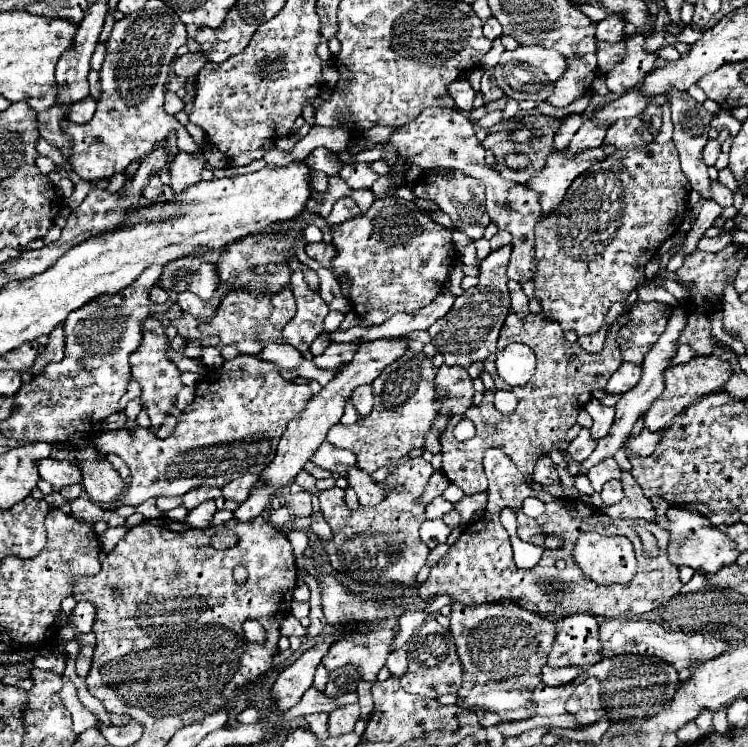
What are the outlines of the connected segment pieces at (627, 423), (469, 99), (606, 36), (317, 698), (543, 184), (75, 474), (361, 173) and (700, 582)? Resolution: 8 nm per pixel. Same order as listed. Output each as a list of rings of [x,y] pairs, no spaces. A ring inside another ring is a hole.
[[[677,307],[677,309],[673,309],[673,315],[671,315],[671,319],[669,319],[665,331],[663,331],[661,337],[657,339],[657,343],[651,347],[651,351],[645,355],[645,361],[643,361],[643,365],[641,365],[641,367],[643,367],[643,375],[641,375],[639,383],[637,383],[633,389],[629,389],[629,393],[623,393],[623,395],[621,395],[619,403],[615,405],[615,411],[617,411],[617,413],[615,413],[615,423],[613,423],[613,427],[611,427],[611,431],[609,431],[609,435],[607,435],[605,439],[599,439],[597,449],[591,453],[591,457],[589,457],[587,461],[581,463],[579,475],[585,475],[593,465],[597,465],[599,461],[603,461],[605,457],[613,457],[615,451],[621,449],[623,439],[631,435],[631,429],[633,429],[633,425],[637,423],[637,419],[639,419],[639,417],[653,405],[653,401],[663,393],[663,373],[665,373],[665,369],[671,365],[671,359],[677,355],[677,337],[679,337],[679,333],[681,333],[681,329],[685,327],[687,317],[689,317],[689,309],[687,309],[687,307]]]
[[[465,79],[453,81],[453,85],[449,85],[449,95],[451,95],[453,101],[457,103],[457,107],[461,107],[461,109],[465,109],[465,111],[471,111],[475,91],[471,89],[469,81],[465,81]]]
[[[609,15],[607,19],[597,23],[597,41],[605,41],[605,43],[617,43],[625,39],[623,33],[625,27],[625,19],[621,15]]]
[[[315,687],[307,689],[305,695],[301,697],[301,701],[291,707],[287,713],[283,713],[283,721],[295,721],[299,717],[311,715],[311,713],[331,713],[333,709],[337,709],[339,705],[347,705],[347,703],[357,703],[357,693],[345,693],[339,697],[327,697],[321,691],[317,691]]]
[[[587,149],[573,159],[567,159],[563,153],[565,151],[551,153],[543,171],[537,173],[527,183],[527,187],[535,189],[541,195],[543,215],[547,215],[551,209],[555,209],[561,203],[561,199],[565,197],[565,191],[569,189],[575,177],[579,177],[593,163],[607,159],[603,149]]]
[[[55,459],[39,461],[39,475],[45,481],[49,481],[55,489],[73,485],[73,483],[81,483],[81,471],[67,461],[55,461]]]
[[[355,163],[355,165],[343,165],[341,169],[341,179],[351,187],[351,189],[369,189],[379,175],[371,169],[369,163]]]
[[[695,573],[695,577],[689,581],[689,583],[685,583],[683,587],[681,587],[681,593],[689,593],[689,591],[703,591],[703,589],[709,589],[709,585],[707,585],[707,581],[701,577],[701,573]]]

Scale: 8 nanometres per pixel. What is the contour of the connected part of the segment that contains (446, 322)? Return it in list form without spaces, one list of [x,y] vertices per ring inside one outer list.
[[[505,245],[493,251],[487,259],[481,261],[479,283],[467,289],[461,297],[455,299],[451,311],[429,327],[429,335],[433,337],[433,345],[439,353],[443,353],[447,365],[469,367],[477,361],[487,359],[497,351],[497,337],[505,317],[509,315],[509,291],[507,291],[507,263],[513,245]]]

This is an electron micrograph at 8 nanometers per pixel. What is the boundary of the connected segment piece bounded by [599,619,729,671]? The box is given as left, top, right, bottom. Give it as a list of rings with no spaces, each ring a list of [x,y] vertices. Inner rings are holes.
[[[607,619],[601,625],[601,643],[603,643],[603,657],[615,655],[649,655],[667,661],[677,671],[689,667],[693,661],[707,661],[719,657],[729,649],[727,639],[717,635],[695,635],[695,633],[681,633],[681,629],[667,629],[655,621],[639,621],[639,619]]]

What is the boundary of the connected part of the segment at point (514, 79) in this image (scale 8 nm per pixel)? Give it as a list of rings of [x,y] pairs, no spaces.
[[[533,45],[533,47],[517,47],[515,51],[503,51],[493,73],[495,73],[497,85],[503,89],[507,97],[513,97],[515,101],[531,99],[539,103],[551,95],[553,83],[557,81],[557,77],[561,77],[565,67],[567,67],[567,61],[557,51]]]

